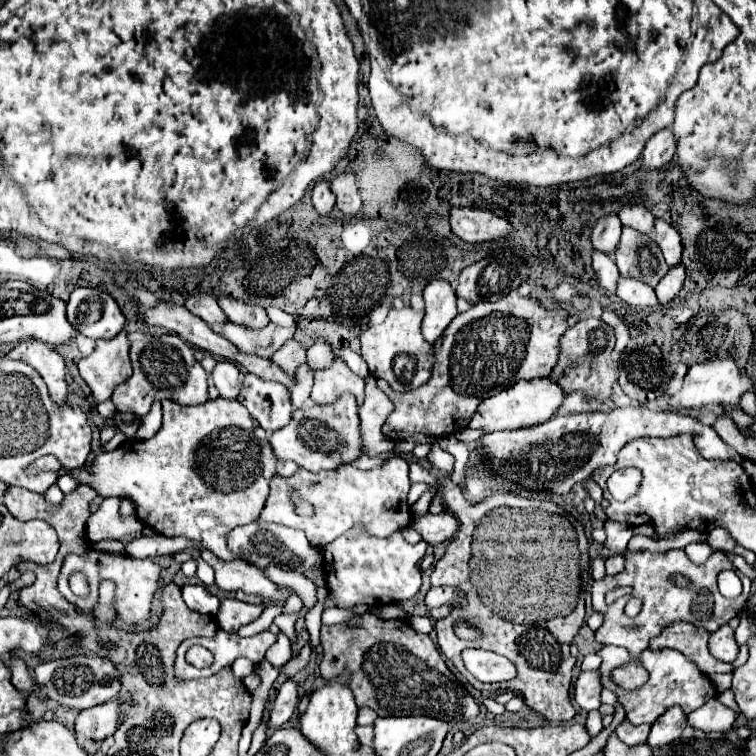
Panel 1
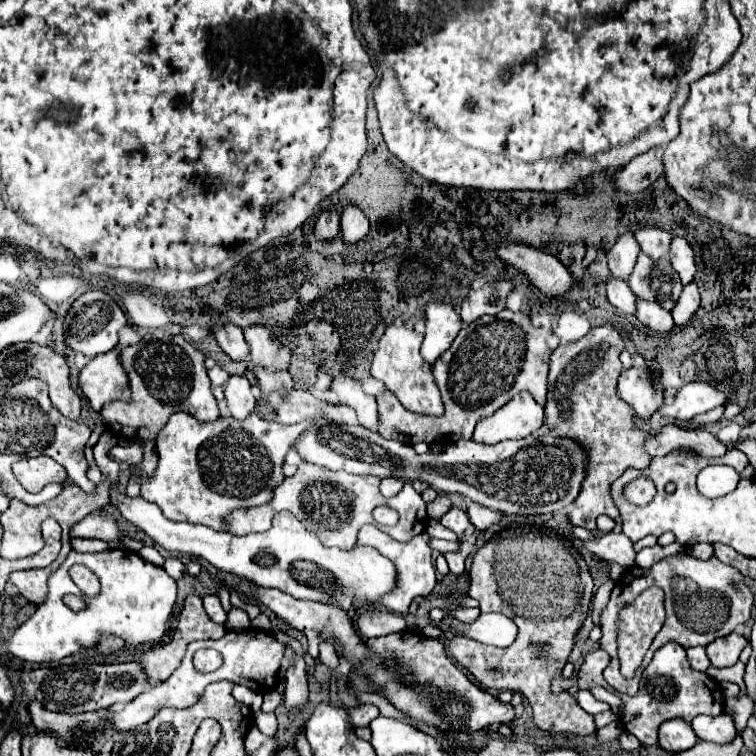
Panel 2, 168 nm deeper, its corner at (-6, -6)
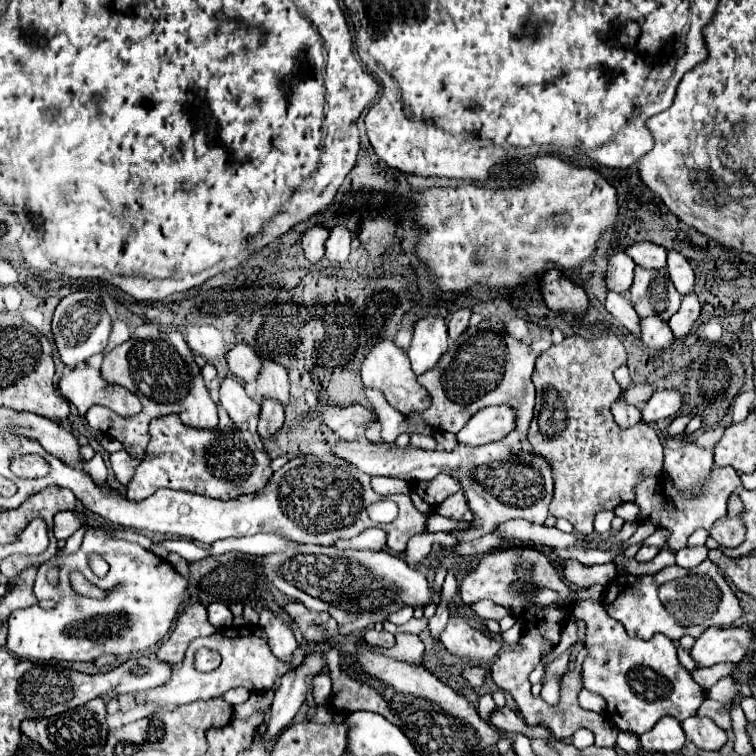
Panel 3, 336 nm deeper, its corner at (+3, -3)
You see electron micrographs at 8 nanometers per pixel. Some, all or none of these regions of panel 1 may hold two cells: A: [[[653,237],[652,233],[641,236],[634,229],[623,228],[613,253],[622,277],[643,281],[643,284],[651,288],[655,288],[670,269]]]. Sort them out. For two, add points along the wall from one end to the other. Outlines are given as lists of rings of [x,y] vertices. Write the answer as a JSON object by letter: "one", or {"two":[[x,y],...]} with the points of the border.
{"A":"one"}

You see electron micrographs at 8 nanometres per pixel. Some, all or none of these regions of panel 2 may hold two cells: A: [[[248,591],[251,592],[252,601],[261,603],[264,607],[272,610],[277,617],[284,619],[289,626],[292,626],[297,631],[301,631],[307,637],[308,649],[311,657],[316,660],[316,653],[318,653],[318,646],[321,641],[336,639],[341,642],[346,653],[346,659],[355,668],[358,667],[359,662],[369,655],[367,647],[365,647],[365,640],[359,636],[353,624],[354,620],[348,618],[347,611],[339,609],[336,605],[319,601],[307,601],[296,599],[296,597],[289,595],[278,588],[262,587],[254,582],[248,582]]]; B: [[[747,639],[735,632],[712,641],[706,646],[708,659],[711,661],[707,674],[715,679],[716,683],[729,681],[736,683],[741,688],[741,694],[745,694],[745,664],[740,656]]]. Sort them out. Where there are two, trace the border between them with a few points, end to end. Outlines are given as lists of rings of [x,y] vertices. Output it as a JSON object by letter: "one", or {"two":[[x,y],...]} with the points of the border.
{"A":"one","B":{"two":[[739,658],[730,666],[711,666]]}}

